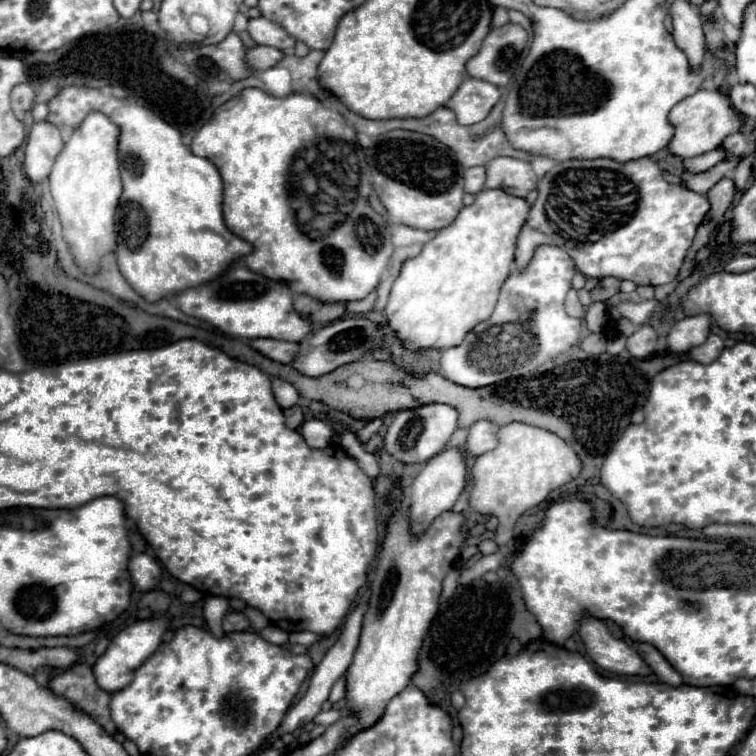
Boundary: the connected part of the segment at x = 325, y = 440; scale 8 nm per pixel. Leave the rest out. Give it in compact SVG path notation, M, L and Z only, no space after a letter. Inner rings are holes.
M308 420L300 426L300 434L304 436L306 444L310 448L328 448L332 444L332 424L326 422L326 420Z

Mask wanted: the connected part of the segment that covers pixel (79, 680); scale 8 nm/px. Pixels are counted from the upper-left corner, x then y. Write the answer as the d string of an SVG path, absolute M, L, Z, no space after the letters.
M76 664L68 670L64 670L62 674L56 674L50 682L48 688L58 694L68 698L70 702L74 702L78 708L82 708L88 716L92 716L108 734L116 732L116 726L112 724L110 718L110 694L100 692L94 674L90 670L90 666L86 664Z

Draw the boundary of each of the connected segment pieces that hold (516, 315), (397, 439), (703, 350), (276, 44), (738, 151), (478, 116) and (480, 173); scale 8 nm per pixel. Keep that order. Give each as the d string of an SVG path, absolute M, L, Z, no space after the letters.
M540 246L536 248L532 256L532 264L524 272L512 272L508 280L504 282L498 304L494 308L494 314L486 320L480 322L472 332L466 334L464 342L460 346L452 346L440 352L440 372L454 384L466 386L466 388L482 388L482 386L492 386L508 378L524 376L536 370L540 364L546 360L566 352L570 346L578 344L582 336L582 322L578 318L570 318L564 310L564 298L568 290L572 288L572 278L576 274L576 268L572 264L572 258L556 248L556 246Z
M422 404L408 410L398 410L384 436L384 448L398 460L408 464L424 464L440 452L458 428L458 410L448 404Z
M710 334L704 344L700 344L700 346L690 350L690 358L694 362L700 362L700 364L710 364L712 360L716 360L720 356L722 350L724 350L722 338L716 336L716 334Z
M266 18L248 20L248 32L256 44L272 46L272 48L278 48L282 52L294 48L294 44L296 44L296 40L292 40L278 24L274 24Z
M732 134L732 136L728 136L728 140L724 140L722 146L730 152L730 156L748 156L752 152L752 146L744 138L744 134Z
M466 78L452 96L452 100L448 100L446 108L450 108L456 114L458 124L470 126L482 122L498 100L500 100L500 90L494 84Z
M476 166L476 168L468 168L464 172L464 190L468 194L478 194L482 188L484 188L484 180L486 180L486 172L484 172L484 166Z

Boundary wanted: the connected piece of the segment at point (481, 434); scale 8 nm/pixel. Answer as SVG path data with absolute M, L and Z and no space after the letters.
M480 420L470 426L470 434L468 434L468 442L466 442L466 450L470 454L480 456L496 446L498 446L498 426L496 424L492 424L488 420Z

